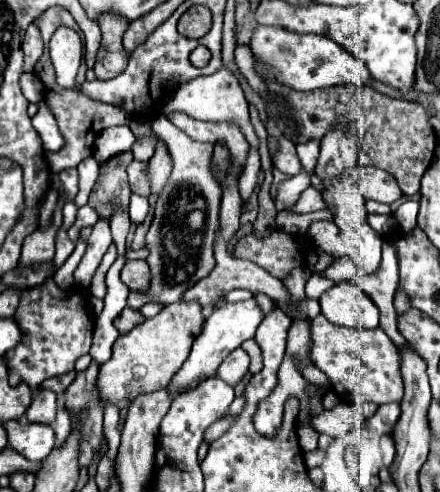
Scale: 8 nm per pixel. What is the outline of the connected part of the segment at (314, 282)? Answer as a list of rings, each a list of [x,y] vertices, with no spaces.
[[[314,275],[308,279],[306,283],[306,297],[310,299],[318,299],[326,289],[330,289],[334,285],[334,281],[326,279],[326,277],[320,277],[320,275]]]

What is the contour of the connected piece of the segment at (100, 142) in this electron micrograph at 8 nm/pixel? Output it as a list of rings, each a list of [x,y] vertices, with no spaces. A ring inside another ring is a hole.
[[[128,125],[108,127],[94,141],[94,157],[98,163],[104,163],[108,157],[114,157],[114,153],[128,151],[132,145],[134,145],[134,135],[128,129]]]

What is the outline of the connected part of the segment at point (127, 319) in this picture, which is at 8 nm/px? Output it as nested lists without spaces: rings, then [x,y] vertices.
[[[124,307],[122,313],[114,319],[114,327],[116,327],[120,333],[128,333],[132,327],[140,325],[142,321],[144,321],[144,317],[142,317],[138,311],[134,311],[134,309],[130,309],[130,307]]]

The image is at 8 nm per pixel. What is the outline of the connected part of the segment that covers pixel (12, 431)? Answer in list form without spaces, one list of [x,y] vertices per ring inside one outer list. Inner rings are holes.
[[[12,419],[4,423],[8,445],[12,445],[26,459],[40,463],[54,447],[54,429],[44,423],[30,423],[26,419]]]

